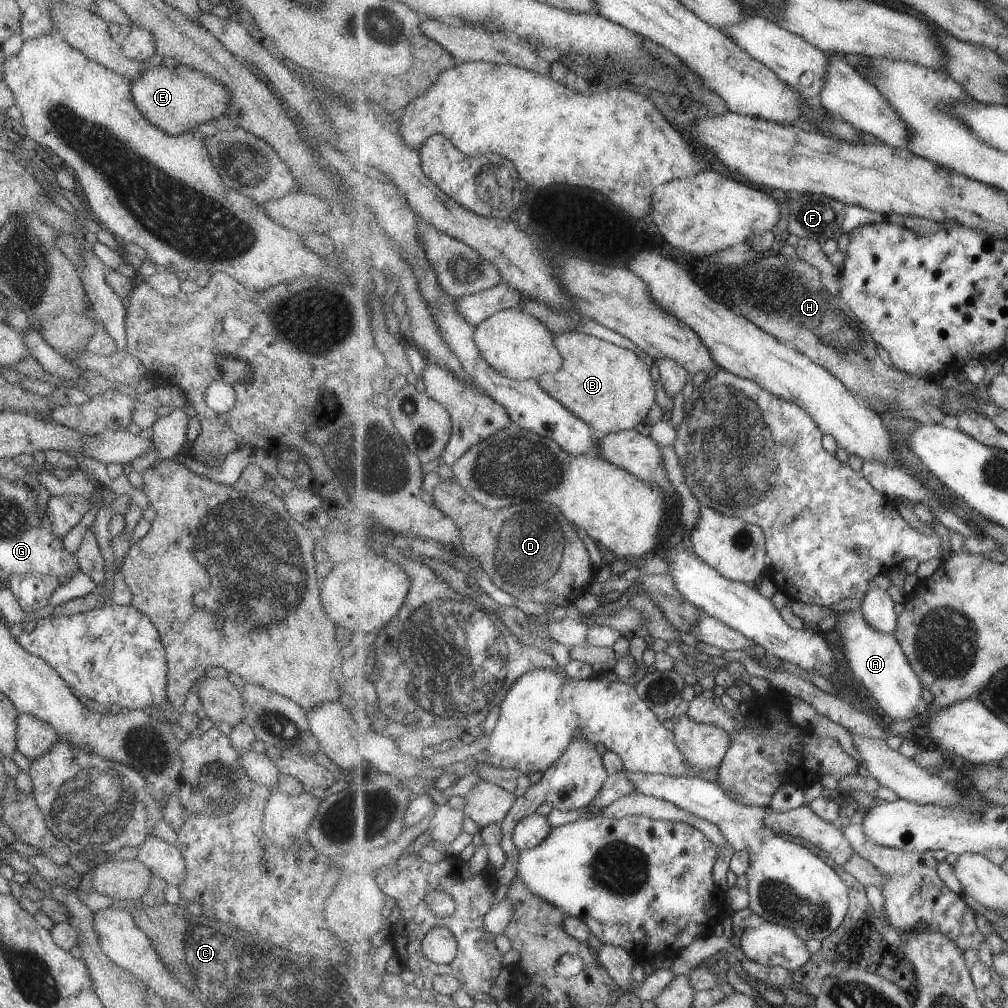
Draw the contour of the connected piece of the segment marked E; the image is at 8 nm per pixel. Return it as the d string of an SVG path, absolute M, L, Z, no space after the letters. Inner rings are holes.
M183 65L177 68L149 66L143 76L131 84L130 92L139 114L164 134L173 136L193 131L194 126L199 124L217 120L225 115L225 108L229 104L229 94L219 80Z

